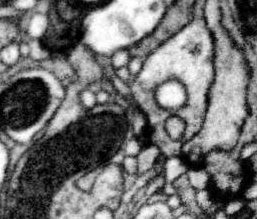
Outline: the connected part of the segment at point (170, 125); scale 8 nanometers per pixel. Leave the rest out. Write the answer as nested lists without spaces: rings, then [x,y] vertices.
[[[170,116],[166,120],[166,130],[168,130],[168,134],[172,138],[182,138],[182,134],[184,134],[184,122],[180,118],[176,118],[176,116]]]

